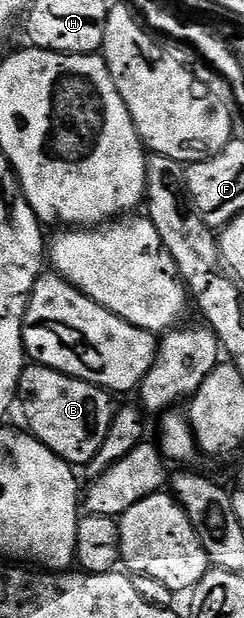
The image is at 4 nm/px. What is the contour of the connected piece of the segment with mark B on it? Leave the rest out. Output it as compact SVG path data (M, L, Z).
M37 365L27 366L23 370L22 379L18 382L18 399L20 407L22 403L23 413L26 414L25 426L29 434L71 465L88 464L92 461L92 457L96 457L96 453L100 453L100 445L104 445L104 437L108 437L108 429L116 414L116 406L114 407L113 401L110 400L113 399L111 392L98 387L95 383Z

